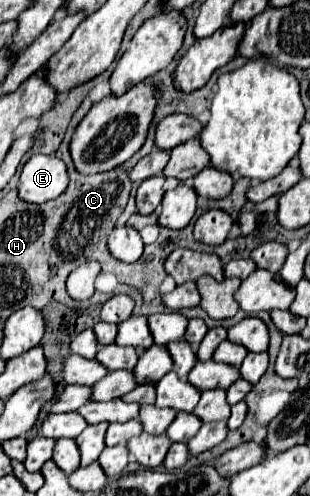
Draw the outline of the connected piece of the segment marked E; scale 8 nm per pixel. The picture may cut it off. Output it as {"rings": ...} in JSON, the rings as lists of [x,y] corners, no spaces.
{"rings":[[[32,155],[22,167],[18,197],[42,205],[56,199],[68,187],[66,165],[56,155]]]}

